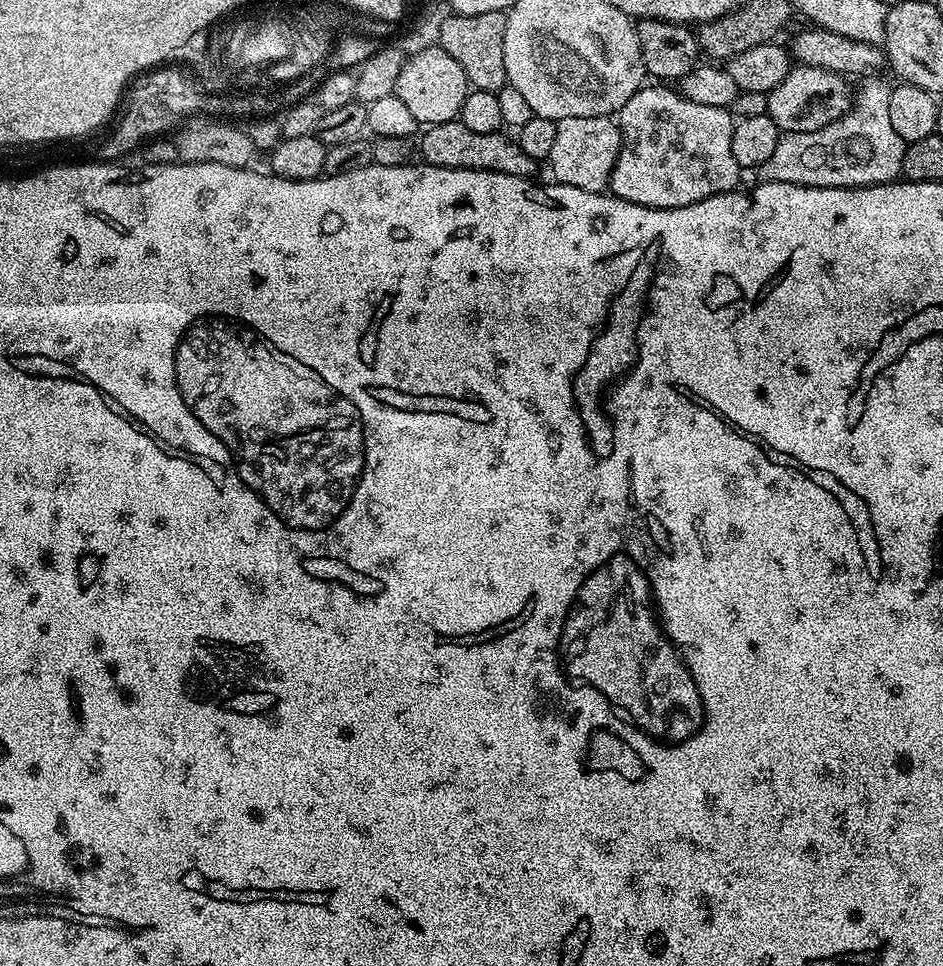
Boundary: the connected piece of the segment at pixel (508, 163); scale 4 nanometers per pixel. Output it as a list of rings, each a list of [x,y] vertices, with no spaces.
[[[457,118],[441,124],[429,124],[423,132],[418,140],[418,156],[425,164],[443,168],[473,168],[525,178],[537,175],[535,172],[538,162],[530,158],[530,154],[526,154],[526,150],[522,150],[522,146],[515,139],[507,140],[503,131],[474,134],[474,130],[466,130],[466,126]]]

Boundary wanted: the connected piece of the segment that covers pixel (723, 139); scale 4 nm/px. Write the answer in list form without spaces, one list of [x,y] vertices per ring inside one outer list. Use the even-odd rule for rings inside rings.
[[[672,86],[656,87],[660,88],[640,88],[634,98],[630,98],[630,102],[620,108],[620,153],[612,171],[611,195],[647,208],[681,208],[702,202],[702,198],[710,198],[720,192],[737,191],[741,187],[742,169],[734,158],[732,112],[728,108],[694,102]]]

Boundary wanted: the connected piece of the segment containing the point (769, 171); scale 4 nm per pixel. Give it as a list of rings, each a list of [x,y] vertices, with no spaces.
[[[868,78],[858,88],[858,102],[853,103],[849,112],[842,119],[835,120],[830,126],[822,126],[822,130],[813,132],[785,132],[781,135],[778,146],[774,146],[774,154],[766,158],[766,162],[758,170],[761,181],[790,182],[815,188],[865,188],[871,184],[891,184],[902,176],[902,158],[905,143],[898,134],[894,134],[894,126],[890,126],[890,88],[880,78]]]

